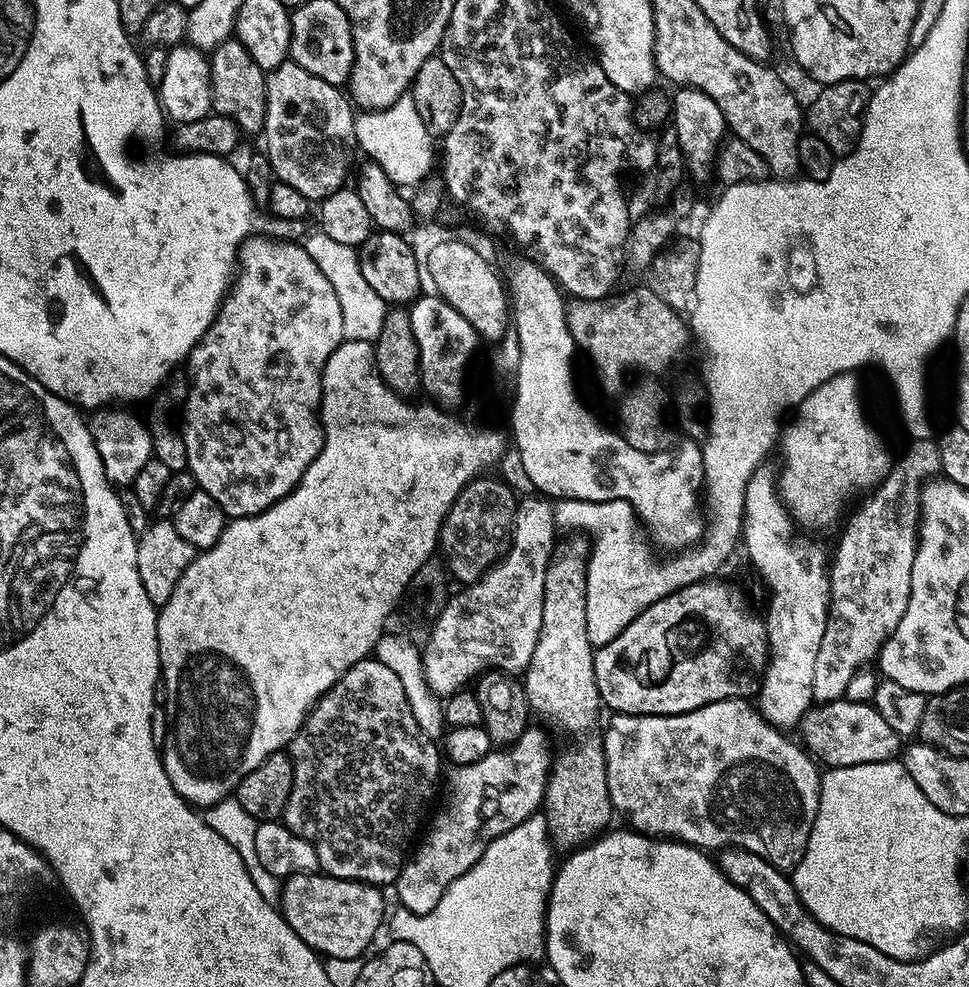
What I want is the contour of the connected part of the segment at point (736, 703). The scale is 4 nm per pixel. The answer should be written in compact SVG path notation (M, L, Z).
M747 699L723 700L702 706L693 712L677 716L626 716L613 715L608 729L602 732L602 747L606 758L606 782L608 793L612 799L612 807L629 820L631 827L637 832L645 833L653 838L671 838L682 844L690 844L701 850L727 850L729 848L745 848L770 862L775 868L791 870L802 858L806 850L806 842L810 842L810 830L814 826L814 818L820 805L821 769L817 761L795 739L787 740L781 729L773 728L755 707L752 708Z

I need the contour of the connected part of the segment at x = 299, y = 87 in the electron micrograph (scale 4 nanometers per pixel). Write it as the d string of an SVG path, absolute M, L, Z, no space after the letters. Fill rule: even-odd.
M285 62L282 66L278 66L273 72L267 73L266 76L266 118L262 129L262 137L268 143L266 155L268 161L272 163L272 169L279 183L286 186L294 186L294 190L298 190L300 194L306 197L310 202L319 202L325 200L330 194L334 194L338 189L345 187L348 171L352 168L352 148L354 152L354 137L356 134L356 122L354 119L354 104L351 99L337 85L330 82L322 82L322 78L314 78L314 74L310 74L310 70L302 70L302 66L291 62Z

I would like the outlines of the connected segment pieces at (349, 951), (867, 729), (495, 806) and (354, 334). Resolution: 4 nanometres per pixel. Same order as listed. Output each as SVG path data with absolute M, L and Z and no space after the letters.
M323 871L307 872L283 881L278 904L284 921L313 952L329 961L359 961L384 920L384 896L380 892L383 891L374 884L334 878Z
M848 699L831 700L829 704L817 703L809 708L798 725L803 747L821 765L828 768L896 760L902 748L901 736L882 719L882 714L878 714L878 710L871 703L859 704L856 700Z
M529 726L516 739L515 744L505 747L503 750L490 751L486 754L486 758L473 764L453 767L451 769L453 772L449 776L447 773L446 776L448 801L445 802L444 809L437 814L432 829L428 833L426 833L427 831L423 833L425 836L424 841L422 841L423 836L419 841L420 849L418 849L418 844L414 858L405 863L400 877L396 879L394 891L396 891L397 898L404 903L401 905L415 916L425 916L430 910L434 910L434 906L438 906L445 890L459 876L466 874L466 870L470 870L470 866L474 866L474 862L478 862L478 858L482 858L486 846L490 846L490 842L494 842L494 838L506 834L506 830L514 830L514 826L518 826L526 818L537 815L538 809L544 802L548 773L551 772L553 763L554 751L552 752L551 746L548 745L547 734L536 726Z
M316 230L309 240L303 241L304 249L318 262L318 268L330 278L330 286L338 294L338 306L342 306L342 326L344 335L350 340L375 341L376 336L382 330L386 305L378 294L374 294L374 286L366 282L366 278L360 269L360 257L357 249L350 246L342 246L342 242L334 242L323 230Z

